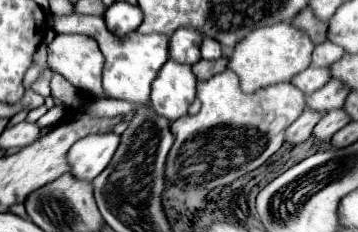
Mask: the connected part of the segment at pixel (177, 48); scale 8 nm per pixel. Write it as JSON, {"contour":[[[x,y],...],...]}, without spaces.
{"contour":[[[192,27],[178,29],[170,37],[170,59],[186,65],[194,65],[196,61],[200,61],[200,43],[202,43],[200,31]]]}

